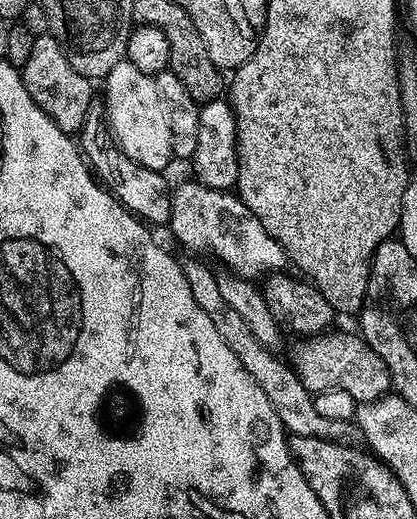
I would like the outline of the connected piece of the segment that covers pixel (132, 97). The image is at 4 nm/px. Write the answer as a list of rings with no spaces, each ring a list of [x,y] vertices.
[[[120,61],[112,72],[108,72],[104,79],[106,98],[106,124],[110,127],[110,135],[115,144],[123,150],[129,158],[136,160],[149,170],[167,169],[169,162],[175,161],[172,152],[172,132],[170,131],[170,114],[166,110],[166,102],[157,81],[151,75],[140,72],[136,64]]]

